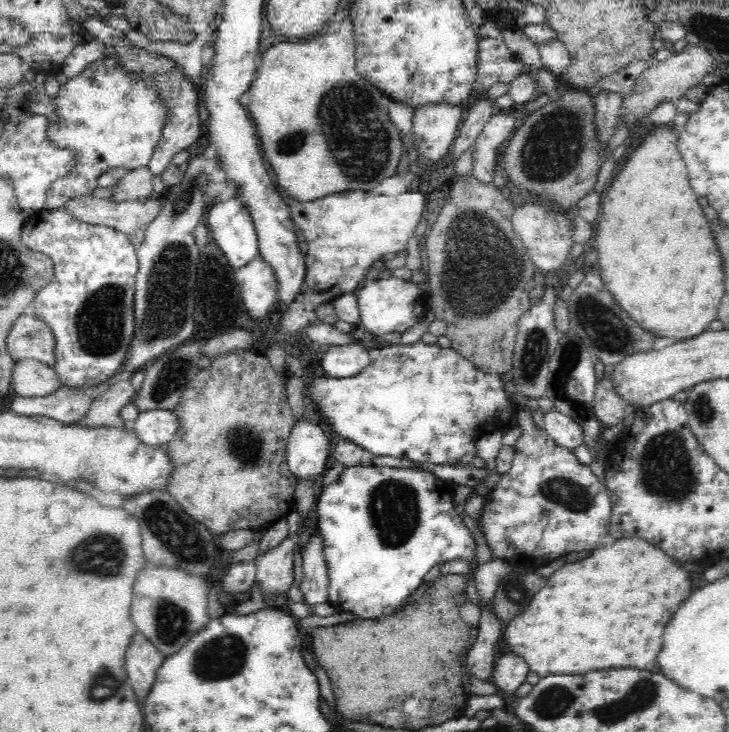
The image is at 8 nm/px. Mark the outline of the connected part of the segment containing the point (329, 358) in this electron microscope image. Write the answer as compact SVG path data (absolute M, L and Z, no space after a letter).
M357 342L334 345L323 353L321 366L326 375L334 379L357 376L372 362L368 351Z

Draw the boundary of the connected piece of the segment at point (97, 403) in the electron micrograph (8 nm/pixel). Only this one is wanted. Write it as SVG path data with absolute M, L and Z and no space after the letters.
M130 378L114 380L107 389L90 404L90 408L78 421L82 427L118 427L127 428L129 425L118 416L118 411L128 404L129 398L135 393Z

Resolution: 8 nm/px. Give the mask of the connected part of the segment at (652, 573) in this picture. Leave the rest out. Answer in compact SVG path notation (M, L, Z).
M638 538L614 540L610 546L598 548L590 556L556 570L546 588L534 596L530 610L516 616L514 622L510 621L504 636L514 655L522 656L530 664L530 670L542 677L548 674L586 674L590 670L624 664L650 666L654 664L654 656L662 650L662 632L666 624L690 594L690 574L660 548Z

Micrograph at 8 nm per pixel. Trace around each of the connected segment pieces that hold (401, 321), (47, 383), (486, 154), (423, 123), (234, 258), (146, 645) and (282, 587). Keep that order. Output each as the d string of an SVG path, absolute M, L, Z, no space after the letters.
M393 275L387 280L369 277L359 286L356 293L359 309L358 324L362 324L364 330L368 330L380 340L388 332L404 333L408 328L418 324L427 311L427 306L425 307L420 300L421 289L418 284L395 278Z
M34 359L15 363L11 385L16 396L24 397L50 396L62 387L54 367Z
M512 111L495 112L482 129L475 141L475 163L470 171L474 178L482 183L497 184L500 168L496 162L496 150L512 135L516 128L516 113Z
M428 104L414 108L413 132L417 148L428 160L445 164L450 159L450 148L458 136L465 107L451 104Z
M229 196L216 201L206 226L234 268L245 267L259 255L256 227L242 199Z
M140 632L131 637L129 646L125 656L130 676L128 682L137 700L143 702L154 686L158 668L162 666L165 656Z
M288 533L274 550L256 557L255 579L266 594L287 595L294 584L293 550L295 536Z

